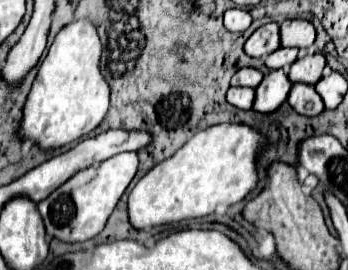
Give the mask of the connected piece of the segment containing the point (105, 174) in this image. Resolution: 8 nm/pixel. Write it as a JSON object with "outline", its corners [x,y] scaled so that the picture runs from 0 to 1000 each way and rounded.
{"outline":[[[353,563],[279,615],[221,637],[204,667],[193,667],[175,696],[164,696],[141,733],[106,756],[135,867],[187,904],[250,896],[273,881],[302,844],[307,807],[319,800],[359,696],[382,667],[394,637],[394,607],[399,593],[388,563]]]}

